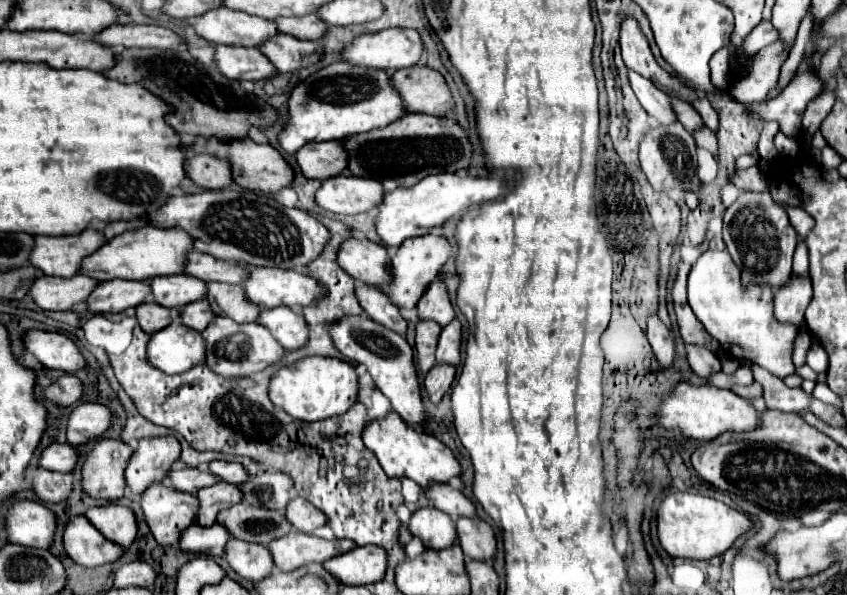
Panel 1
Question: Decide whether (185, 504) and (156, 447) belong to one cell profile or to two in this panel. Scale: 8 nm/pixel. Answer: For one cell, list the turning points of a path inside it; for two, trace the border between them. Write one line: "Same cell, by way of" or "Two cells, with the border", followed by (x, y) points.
Two cells, with the border (138, 498), (150, 485), (153, 485), (157, 482), (163, 482)

